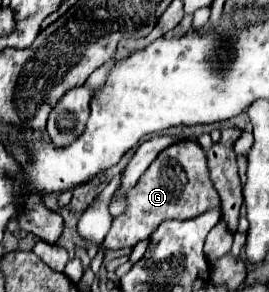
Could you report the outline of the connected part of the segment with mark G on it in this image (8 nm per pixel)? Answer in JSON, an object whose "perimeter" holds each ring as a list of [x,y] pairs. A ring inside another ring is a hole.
{"perimeter":[[[193,141],[175,143],[159,153],[159,157],[141,175],[137,187],[127,193],[127,211],[123,211],[123,215],[113,217],[113,225],[99,253],[91,261],[91,269],[95,273],[99,271],[107,249],[135,247],[139,241],[151,237],[151,233],[155,231],[155,227],[159,227],[159,223],[163,223],[163,219],[193,219],[219,205],[221,201],[211,185],[203,149]]]}

